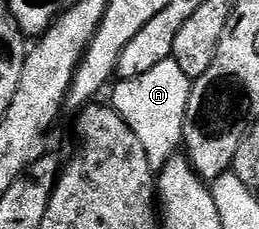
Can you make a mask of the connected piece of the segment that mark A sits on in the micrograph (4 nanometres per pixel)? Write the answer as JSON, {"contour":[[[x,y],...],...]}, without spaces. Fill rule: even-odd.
{"contour":[[[169,58],[154,69],[149,69],[149,73],[141,73],[141,77],[132,79],[119,79],[110,88],[110,106],[121,113],[121,117],[125,117],[125,125],[137,133],[152,169],[162,169],[180,150],[192,82],[181,70],[181,65]]]}

